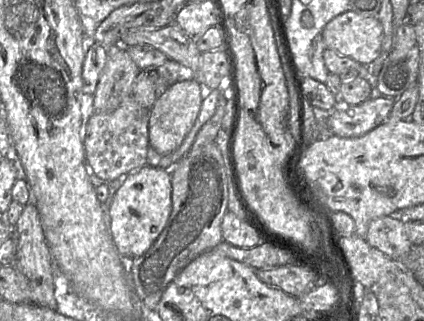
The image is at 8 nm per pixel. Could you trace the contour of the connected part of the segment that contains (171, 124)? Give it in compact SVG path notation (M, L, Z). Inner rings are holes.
M192 79L174 83L158 96L149 119L149 143L157 153L168 155L182 144L198 117L205 93L206 89Z

